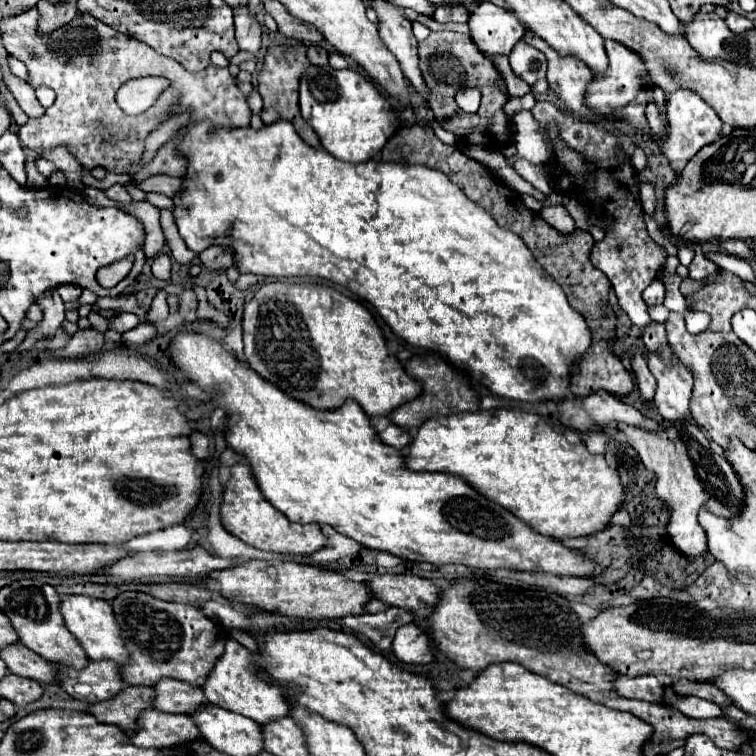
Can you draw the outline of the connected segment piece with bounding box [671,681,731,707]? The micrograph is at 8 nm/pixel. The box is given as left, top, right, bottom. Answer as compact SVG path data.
M675 681L671 689L679 695L693 695L707 701L713 701L717 705L729 705L731 701L713 685L713 683L699 683L699 681Z

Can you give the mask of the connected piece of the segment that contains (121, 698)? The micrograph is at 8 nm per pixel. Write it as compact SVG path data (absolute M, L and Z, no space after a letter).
M127 685L115 697L91 703L89 713L99 723L111 723L125 729L125 733L131 733L135 731L135 717L139 715L139 711L151 707L151 695L151 687Z

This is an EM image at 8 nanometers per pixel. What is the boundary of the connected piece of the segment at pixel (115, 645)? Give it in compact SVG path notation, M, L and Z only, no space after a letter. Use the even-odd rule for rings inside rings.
M67 595L59 603L59 611L63 615L65 627L73 633L73 637L85 649L87 657L91 657L91 659L113 659L119 665L127 663L127 649L123 649L119 625L115 623L113 609L107 601L87 597L87 595Z

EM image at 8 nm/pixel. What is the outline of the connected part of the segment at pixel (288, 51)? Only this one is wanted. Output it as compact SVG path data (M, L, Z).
M293 41L293 43L281 43L281 45L271 45L267 55L265 55L265 63L263 69L259 73L259 93L263 97L263 111L261 111L261 119L265 125L271 125L279 119L287 119L295 125L299 137L313 149L319 149L321 143L315 135L315 131L303 121L301 113L299 113L299 99L297 99L297 89L299 89L299 79L301 73L307 69L309 61L305 57L305 45Z

